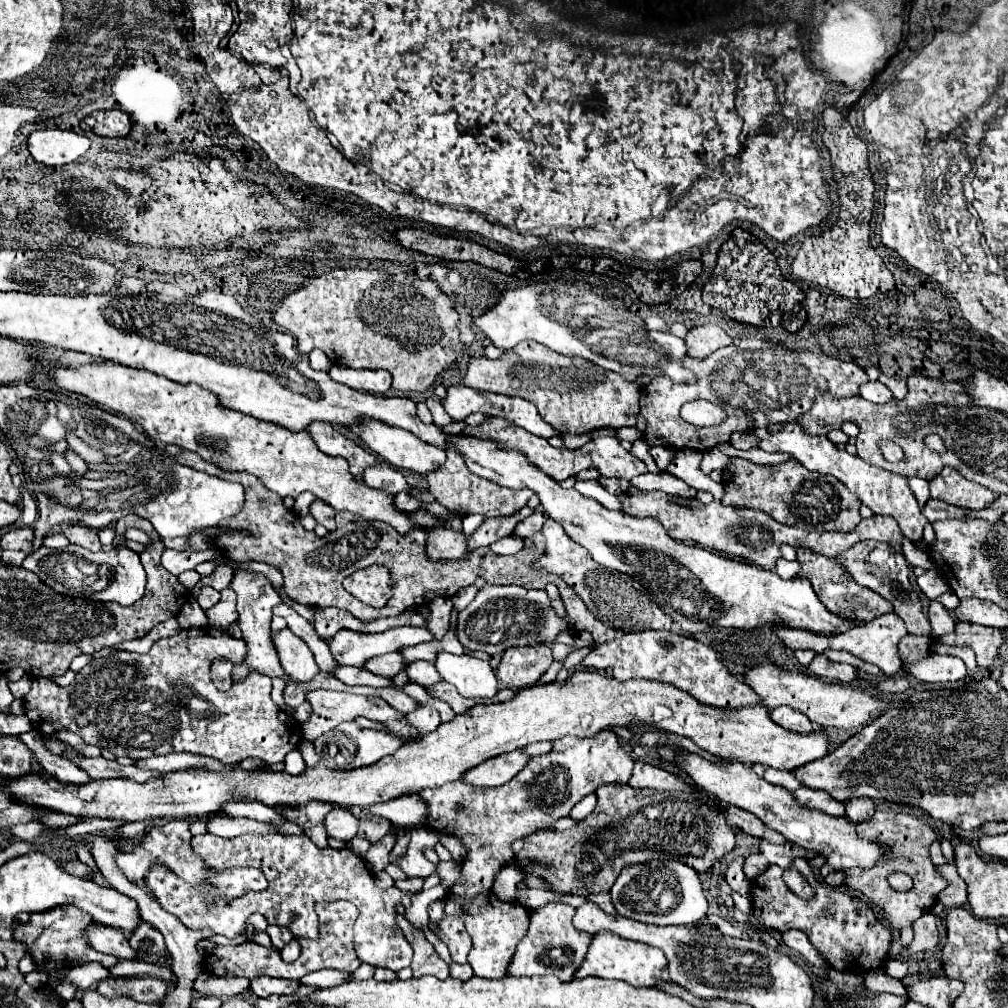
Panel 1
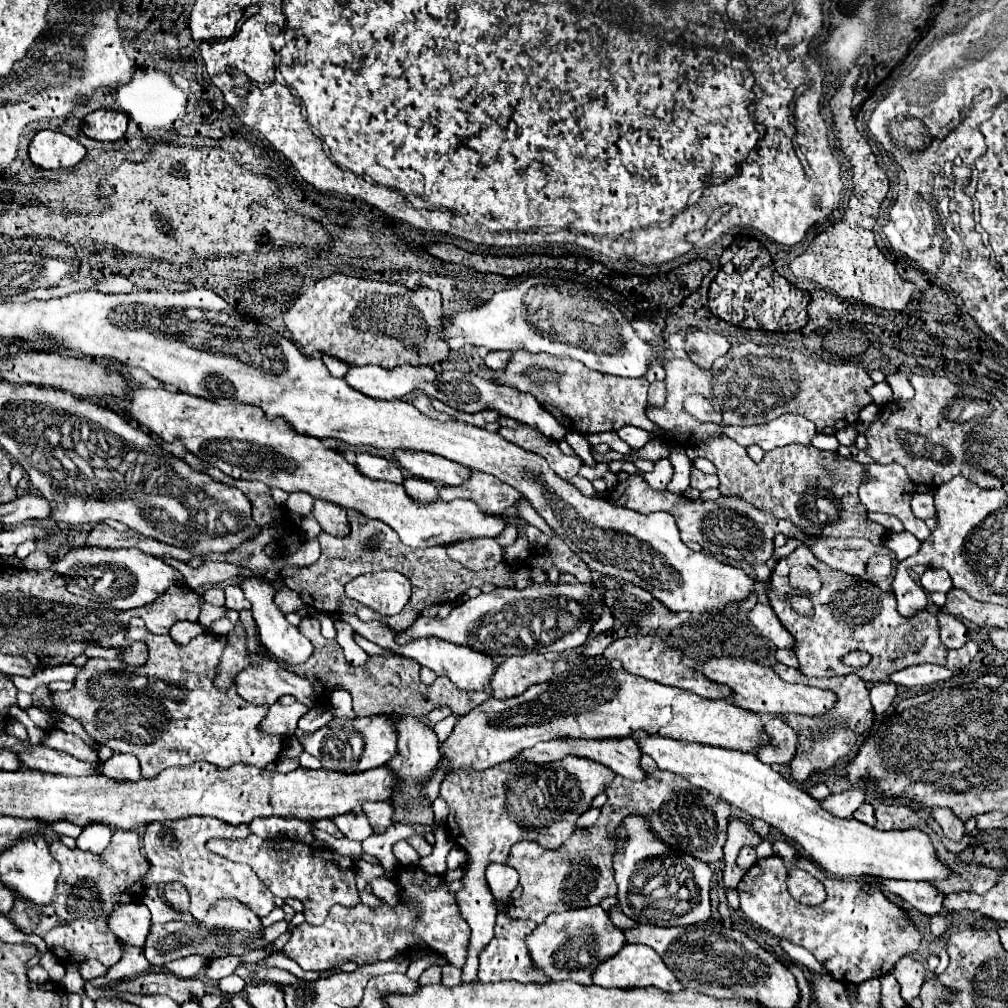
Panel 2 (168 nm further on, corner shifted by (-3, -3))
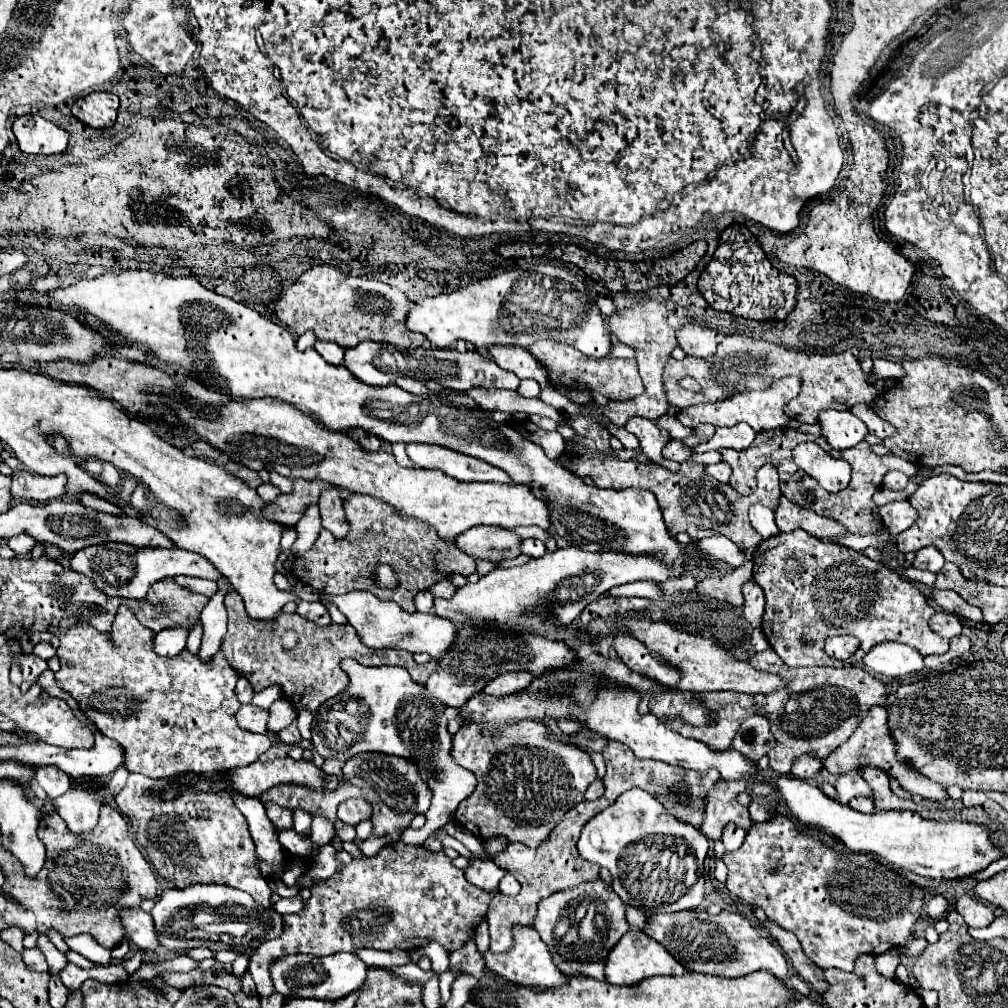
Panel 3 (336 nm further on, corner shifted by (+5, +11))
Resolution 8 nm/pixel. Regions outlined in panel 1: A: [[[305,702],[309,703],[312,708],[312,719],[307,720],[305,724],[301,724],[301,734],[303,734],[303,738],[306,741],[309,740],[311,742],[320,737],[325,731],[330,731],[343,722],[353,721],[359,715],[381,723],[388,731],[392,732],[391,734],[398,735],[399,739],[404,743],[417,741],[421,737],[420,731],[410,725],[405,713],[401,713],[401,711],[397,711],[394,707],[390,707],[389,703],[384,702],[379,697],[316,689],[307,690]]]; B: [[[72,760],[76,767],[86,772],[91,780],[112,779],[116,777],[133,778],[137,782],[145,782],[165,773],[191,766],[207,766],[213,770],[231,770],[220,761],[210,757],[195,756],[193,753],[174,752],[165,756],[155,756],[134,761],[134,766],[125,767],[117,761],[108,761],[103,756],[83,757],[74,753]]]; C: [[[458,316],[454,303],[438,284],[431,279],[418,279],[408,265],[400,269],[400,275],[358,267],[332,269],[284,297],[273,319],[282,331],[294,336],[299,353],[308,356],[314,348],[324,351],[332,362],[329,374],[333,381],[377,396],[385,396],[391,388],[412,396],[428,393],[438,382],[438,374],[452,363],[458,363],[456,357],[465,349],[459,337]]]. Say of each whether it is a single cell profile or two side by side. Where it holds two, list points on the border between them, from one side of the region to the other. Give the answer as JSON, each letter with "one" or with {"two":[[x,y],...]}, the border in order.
{"A":"one","B":{"two":[[134,767],[149,770],[163,773]]},"C":{"two":[[332,364],[340,364],[352,368],[384,369],[392,378],[392,387]]}}

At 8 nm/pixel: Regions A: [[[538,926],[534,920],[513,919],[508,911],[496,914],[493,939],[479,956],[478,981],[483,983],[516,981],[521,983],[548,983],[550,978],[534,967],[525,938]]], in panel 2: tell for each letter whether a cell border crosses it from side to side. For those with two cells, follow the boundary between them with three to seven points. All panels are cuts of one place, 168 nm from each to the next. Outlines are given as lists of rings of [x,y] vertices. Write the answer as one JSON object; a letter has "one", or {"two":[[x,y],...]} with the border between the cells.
{"A":"one"}

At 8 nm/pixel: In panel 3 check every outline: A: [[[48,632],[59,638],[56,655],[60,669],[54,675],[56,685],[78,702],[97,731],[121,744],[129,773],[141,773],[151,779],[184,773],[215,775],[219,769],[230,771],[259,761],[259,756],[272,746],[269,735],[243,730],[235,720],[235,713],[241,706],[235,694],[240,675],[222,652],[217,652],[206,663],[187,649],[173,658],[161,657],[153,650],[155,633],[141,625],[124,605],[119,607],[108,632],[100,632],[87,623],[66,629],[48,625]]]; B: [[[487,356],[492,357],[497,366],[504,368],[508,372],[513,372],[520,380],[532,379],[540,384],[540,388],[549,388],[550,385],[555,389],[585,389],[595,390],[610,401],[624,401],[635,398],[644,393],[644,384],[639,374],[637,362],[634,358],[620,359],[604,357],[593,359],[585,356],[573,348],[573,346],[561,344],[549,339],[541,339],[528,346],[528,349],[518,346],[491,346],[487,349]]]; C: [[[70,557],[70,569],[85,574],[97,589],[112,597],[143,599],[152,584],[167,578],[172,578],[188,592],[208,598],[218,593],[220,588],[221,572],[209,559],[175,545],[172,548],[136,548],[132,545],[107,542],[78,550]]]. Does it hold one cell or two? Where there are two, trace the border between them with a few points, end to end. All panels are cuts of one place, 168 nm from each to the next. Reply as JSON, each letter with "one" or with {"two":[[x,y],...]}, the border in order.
{"A":"one","B":{"two":[[528,349],[534,359],[545,370],[550,384]]},"C":{"two":[[171,577],[181,574],[203,577],[219,582]]}}

